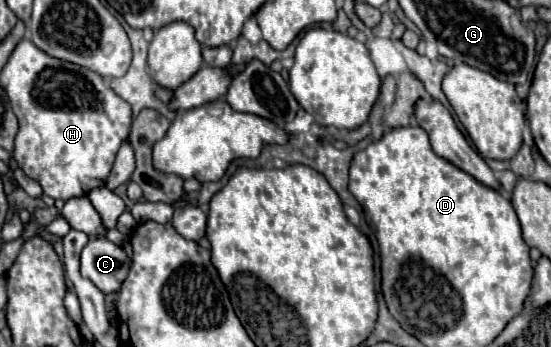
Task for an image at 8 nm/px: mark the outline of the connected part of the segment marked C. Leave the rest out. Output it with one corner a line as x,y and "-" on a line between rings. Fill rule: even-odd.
92,237
88,241
80,255
80,261
82,277
90,279
104,295
120,291
132,265
130,257
120,245
98,237

